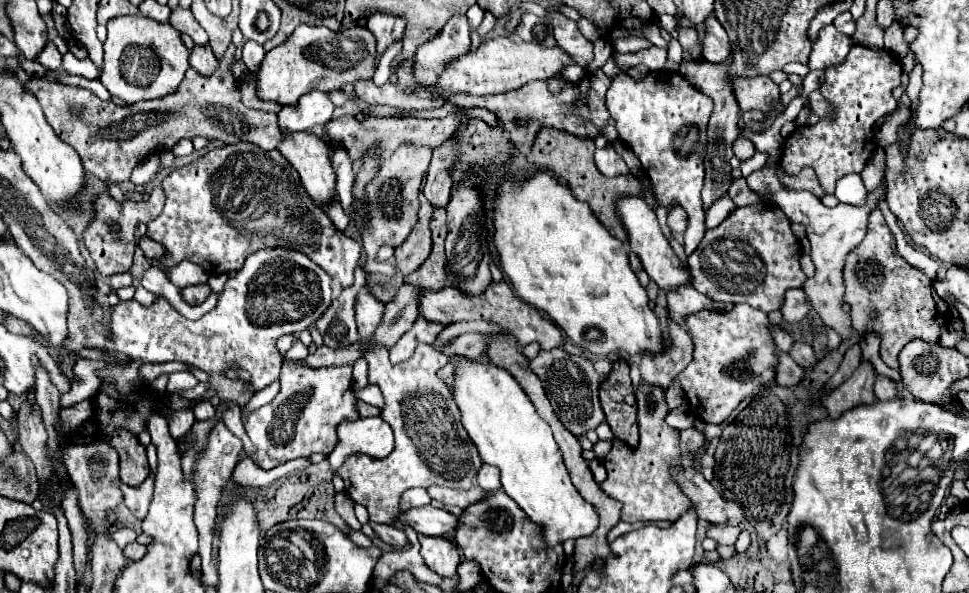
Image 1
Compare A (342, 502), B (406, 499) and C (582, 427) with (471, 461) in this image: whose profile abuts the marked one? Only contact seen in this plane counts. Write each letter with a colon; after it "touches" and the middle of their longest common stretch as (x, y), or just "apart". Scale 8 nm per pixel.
A: touches (349, 496)
B: touches (404, 491)
C: apart

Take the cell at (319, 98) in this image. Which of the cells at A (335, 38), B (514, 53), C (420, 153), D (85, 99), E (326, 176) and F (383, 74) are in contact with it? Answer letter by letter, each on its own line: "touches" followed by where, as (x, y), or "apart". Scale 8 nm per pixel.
A: touches (303, 94)
B: apart
C: apart
D: touches (277, 124)
E: touches (298, 131)
F: apart

